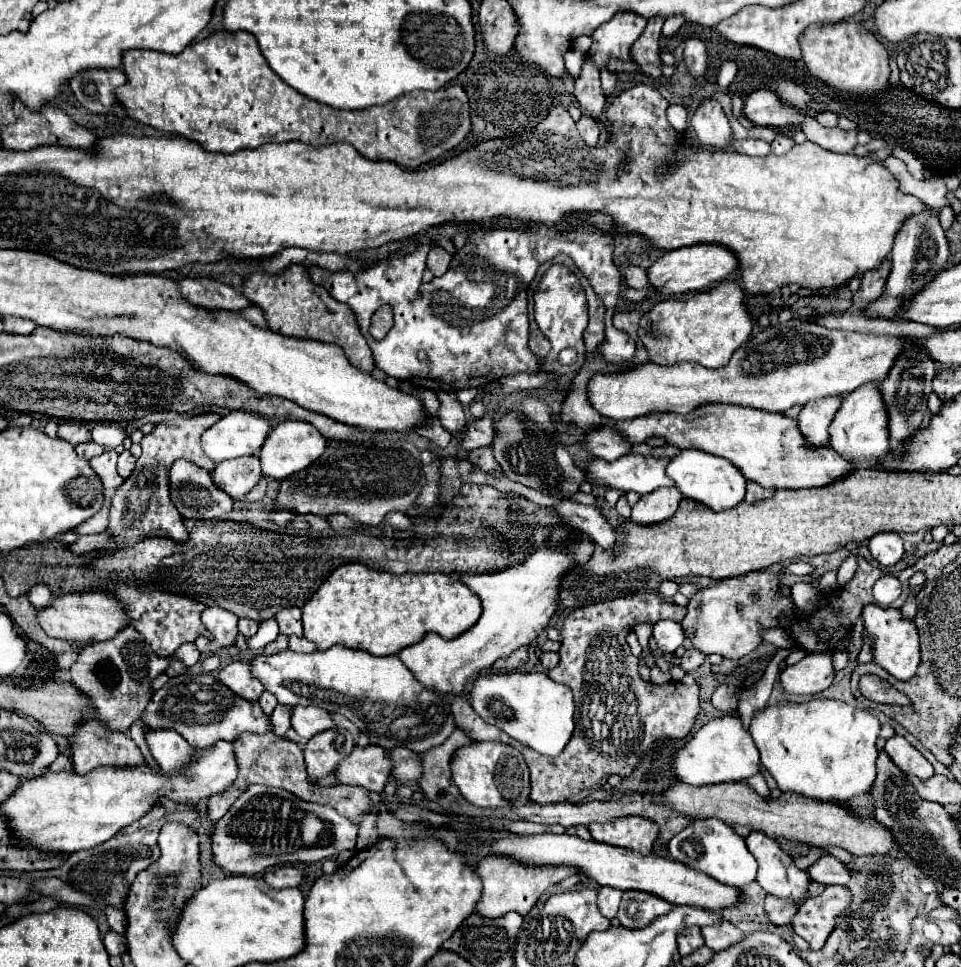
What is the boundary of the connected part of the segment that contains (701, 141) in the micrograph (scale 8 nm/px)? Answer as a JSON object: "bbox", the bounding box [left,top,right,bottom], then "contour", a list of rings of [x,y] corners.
{"bbox":[690,101,732,149],"contour":[[[704,101],[692,121],[690,127],[696,135],[696,141],[702,149],[714,147],[714,149],[724,149],[732,143],[732,129],[726,113],[722,113],[722,107],[718,101]]]}

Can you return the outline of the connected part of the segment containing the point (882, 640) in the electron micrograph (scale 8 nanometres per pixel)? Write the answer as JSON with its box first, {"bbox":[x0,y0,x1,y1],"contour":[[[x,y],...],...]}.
{"bbox":[860,605,920,681],"contour":[[[866,605],[860,615],[864,629],[872,641],[872,655],[874,663],[886,669],[890,675],[898,677],[900,681],[906,681],[914,677],[918,663],[920,663],[920,643],[918,643],[918,631],[916,625],[908,619],[902,619],[898,609],[884,609],[880,605]]]}

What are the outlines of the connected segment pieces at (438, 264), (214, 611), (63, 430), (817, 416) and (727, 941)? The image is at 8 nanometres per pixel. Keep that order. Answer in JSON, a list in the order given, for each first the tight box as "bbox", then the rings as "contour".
[{"bbox":[428,245,452,277],"contour":[[[434,245],[428,253],[428,269],[432,271],[434,277],[440,277],[440,275],[446,273],[446,269],[450,265],[450,259],[452,259],[452,255],[446,249]]]},{"bbox":[202,607,238,647],"contour":[[[208,607],[202,611],[202,623],[212,633],[218,647],[228,647],[236,641],[238,617],[234,617],[234,613],[218,607]]]},{"bbox":[58,423,90,445],"contour":[[[60,423],[58,425],[58,437],[72,443],[72,445],[78,445],[78,443],[84,443],[84,441],[90,441],[90,429],[82,423]]]},{"bbox":[798,397,840,447],"contour":[[[824,397],[810,401],[798,415],[798,427],[810,447],[824,447],[828,443],[828,425],[840,407],[838,397]]]},{"bbox":[702,921,744,951],"contour":[[[724,921],[720,927],[704,927],[702,935],[706,945],[714,951],[722,951],[722,949],[728,949],[728,945],[742,943],[742,937],[744,937],[744,933],[728,921]]]}]

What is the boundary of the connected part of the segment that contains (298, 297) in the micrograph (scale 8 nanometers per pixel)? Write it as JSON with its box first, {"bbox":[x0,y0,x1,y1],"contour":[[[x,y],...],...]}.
{"bbox":[242,265,376,373],"contour":[[[292,265],[286,269],[282,275],[270,275],[270,273],[252,273],[244,281],[244,291],[242,291],[254,305],[262,307],[266,311],[266,319],[272,331],[282,333],[286,337],[296,337],[296,339],[312,339],[312,341],[322,341],[322,343],[334,343],[344,349],[348,361],[366,373],[372,373],[376,369],[374,365],[374,355],[370,353],[370,347],[364,339],[364,335],[358,329],[358,321],[354,317],[354,311],[348,305],[342,305],[326,289],[316,285],[308,269],[300,269],[298,265]]]}

